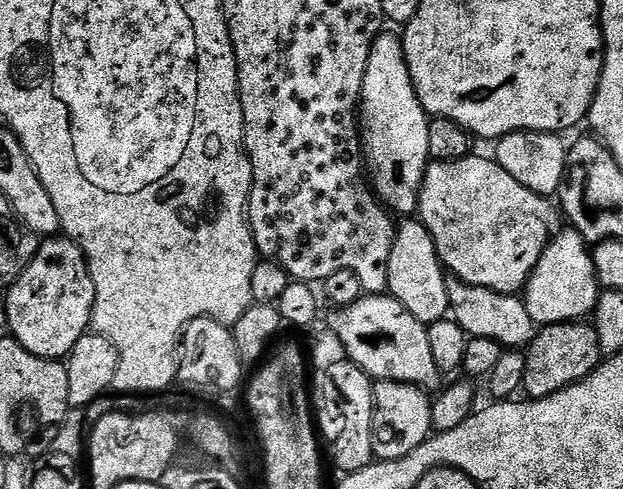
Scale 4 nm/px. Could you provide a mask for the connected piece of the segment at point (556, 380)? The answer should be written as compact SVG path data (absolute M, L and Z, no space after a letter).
M572 322L570 324L548 324L540 327L531 337L530 344L526 345L525 355L527 369L523 379L522 391L532 400L549 398L549 394L557 394L577 382L581 382L592 370L598 368L604 359L603 351L597 338L597 330L591 322Z

